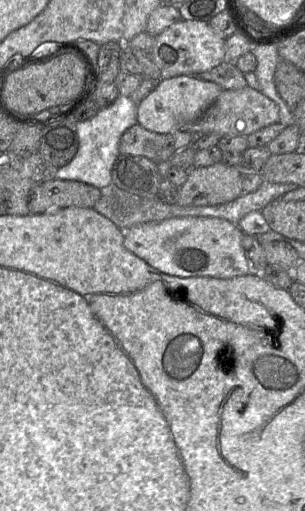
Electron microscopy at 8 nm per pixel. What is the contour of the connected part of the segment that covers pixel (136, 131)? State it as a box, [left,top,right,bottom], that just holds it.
[119,123,165,160]

